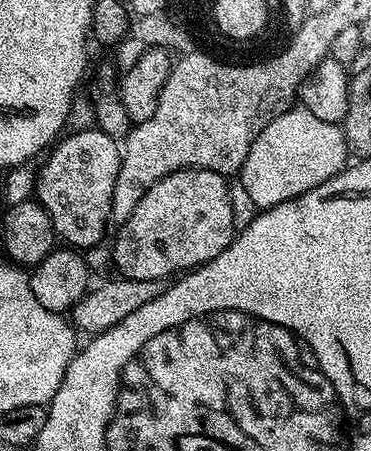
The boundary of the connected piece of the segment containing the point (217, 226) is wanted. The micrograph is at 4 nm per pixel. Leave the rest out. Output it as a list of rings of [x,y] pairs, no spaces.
[[[211,169],[169,173],[136,203],[136,211],[128,215],[117,232],[114,265],[128,279],[170,279],[206,265],[224,252],[236,236],[227,178]]]

